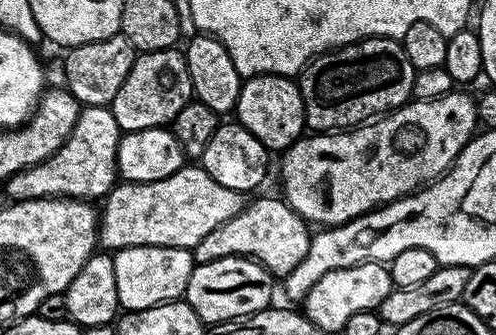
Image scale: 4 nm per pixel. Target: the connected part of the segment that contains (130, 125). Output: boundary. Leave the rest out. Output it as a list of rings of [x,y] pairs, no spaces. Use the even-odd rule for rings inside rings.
[[[178,48],[162,49],[152,53],[139,53],[133,67],[121,83],[121,91],[109,106],[113,119],[117,119],[123,133],[142,129],[162,129],[170,126],[171,120],[193,100],[187,58]]]

